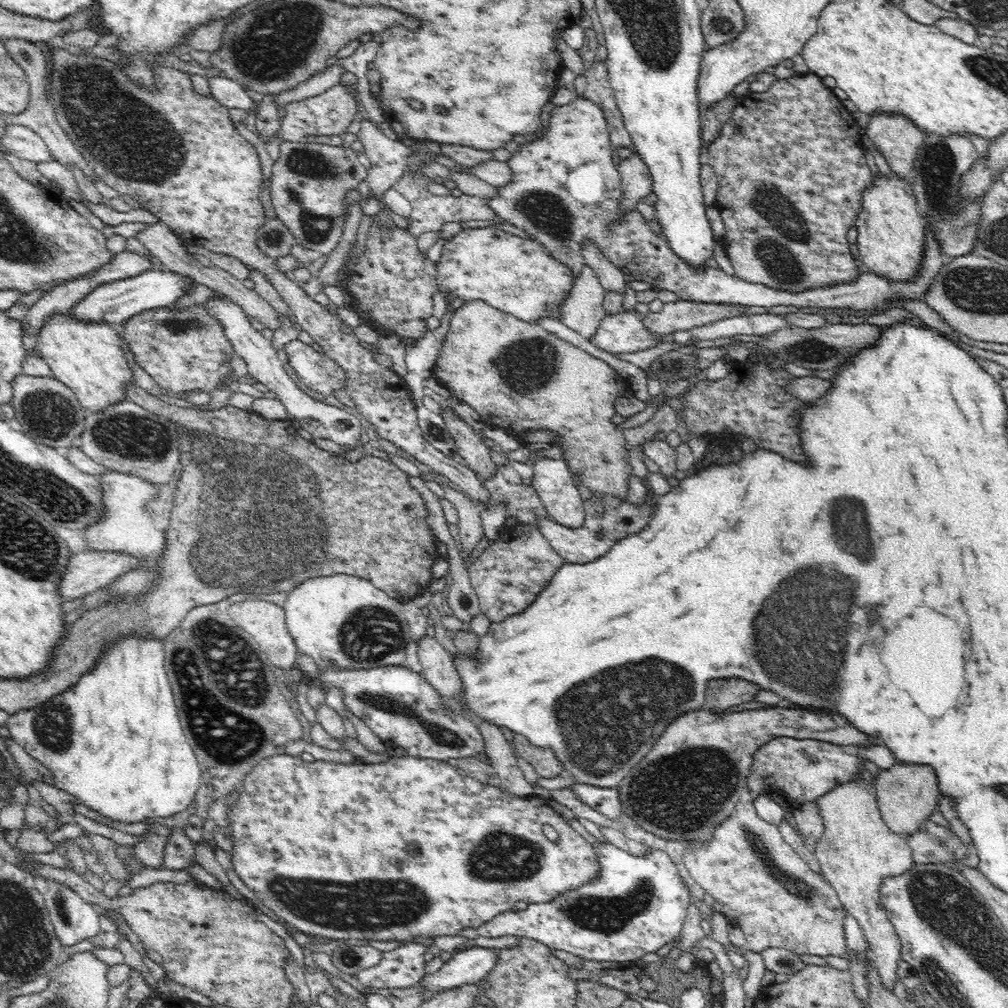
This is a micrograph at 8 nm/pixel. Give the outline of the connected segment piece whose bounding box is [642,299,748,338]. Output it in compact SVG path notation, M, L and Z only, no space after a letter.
M691 300L664 303L661 311L642 316L645 327L656 336L664 338L676 330L690 330L726 316L738 316L745 307L741 304L714 304L712 302L692 302Z

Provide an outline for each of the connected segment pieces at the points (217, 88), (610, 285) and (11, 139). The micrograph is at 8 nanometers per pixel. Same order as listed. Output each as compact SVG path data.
M218 76L208 77L211 96L214 97L222 106L228 108L242 108L247 112L258 112L252 98L242 87L228 78Z
M587 238L580 245L582 245L582 255L584 255L586 265L597 274L602 287L608 292L614 290L618 294L624 294L624 288L629 286L626 274L614 266L613 262L608 260L606 255L602 254L600 249L593 242L589 242Z
M20 124L7 125L2 141L16 154L16 158L30 160L36 164L51 160L51 153L41 137L36 135L32 129Z

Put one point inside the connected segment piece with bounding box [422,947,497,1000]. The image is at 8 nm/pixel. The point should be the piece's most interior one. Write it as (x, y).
(471, 966)

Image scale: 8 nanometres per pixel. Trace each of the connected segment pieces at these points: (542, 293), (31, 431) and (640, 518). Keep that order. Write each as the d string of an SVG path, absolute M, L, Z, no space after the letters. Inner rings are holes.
M494 226L480 228L480 230L462 230L452 242L444 244L442 264L436 268L438 276L436 288L440 292L452 292L456 298L479 300L488 303L491 307L514 315L523 321L538 324L538 320L554 320L560 316L558 306L569 294L573 284L573 272L568 263L552 256L546 245L534 238L518 238L512 234L506 234Z
M23 373L14 378L12 391L14 391L14 394L12 394L10 405L13 406L15 411L13 422L22 432L26 433L32 440L52 448L72 448L76 445L78 438L84 432L85 419L88 412L83 410L82 406L79 406L79 403L66 386L50 377L36 377Z
M589 500L585 503L584 525L580 528L569 528L546 518L537 518L537 528L544 535L550 547L564 562L590 562L602 557L618 537L627 536L642 529L648 521L648 514L654 514L656 508L652 503L644 501L632 504L628 500Z

